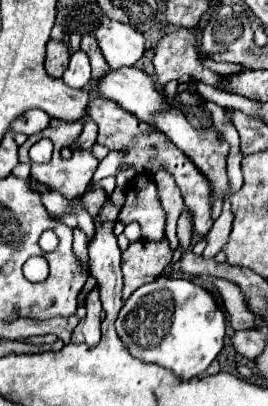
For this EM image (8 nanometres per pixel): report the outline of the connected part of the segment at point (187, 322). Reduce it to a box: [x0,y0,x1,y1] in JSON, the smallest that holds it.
[115,278,225,378]

